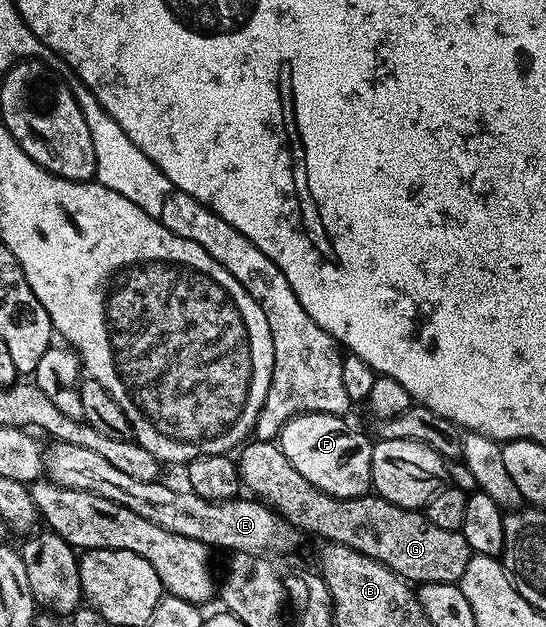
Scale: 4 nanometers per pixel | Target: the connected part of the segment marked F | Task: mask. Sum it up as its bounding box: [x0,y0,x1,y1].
[279,413,374,497]

